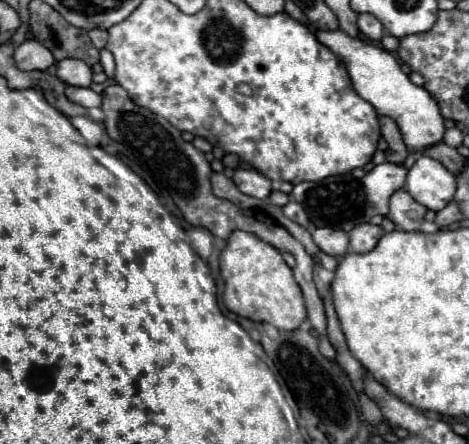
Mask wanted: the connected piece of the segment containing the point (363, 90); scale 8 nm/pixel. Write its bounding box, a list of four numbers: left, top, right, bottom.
[315,30,445,154]

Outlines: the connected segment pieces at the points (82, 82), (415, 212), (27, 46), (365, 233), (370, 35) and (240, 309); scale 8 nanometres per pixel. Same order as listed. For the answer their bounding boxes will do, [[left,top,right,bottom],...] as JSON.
[[57,58,93,86],[387,188,427,232],[15,40,55,70],[349,224,383,254],[357,14,385,42],[219,230,305,330]]

